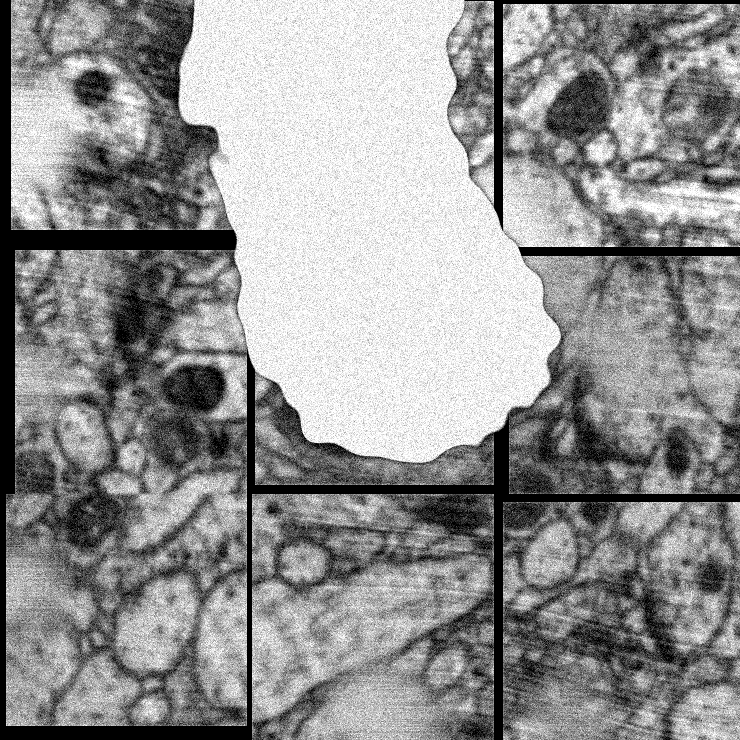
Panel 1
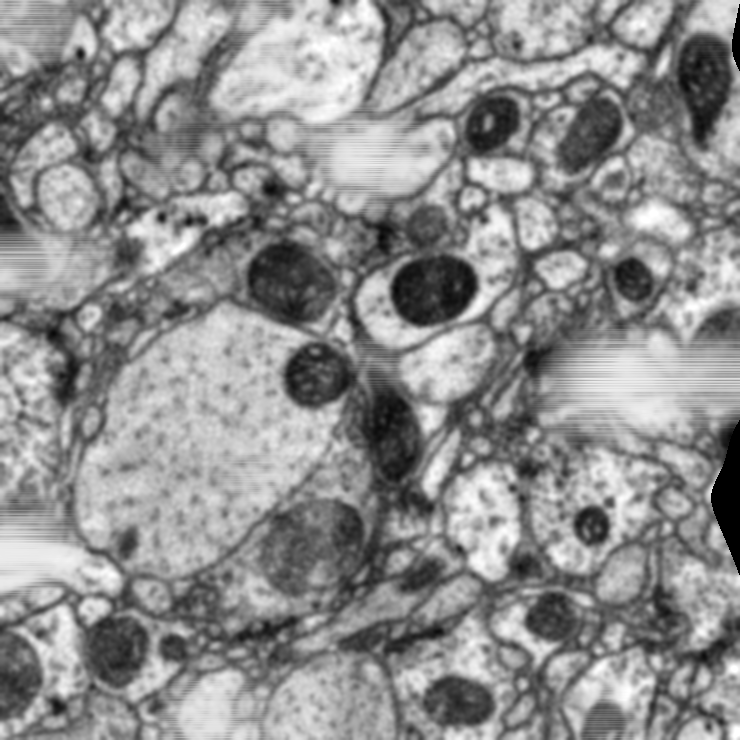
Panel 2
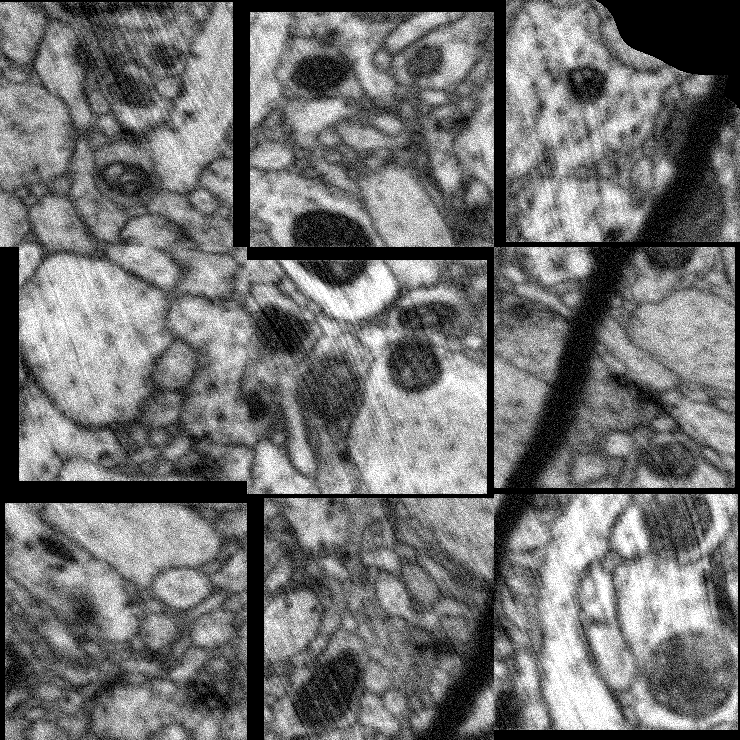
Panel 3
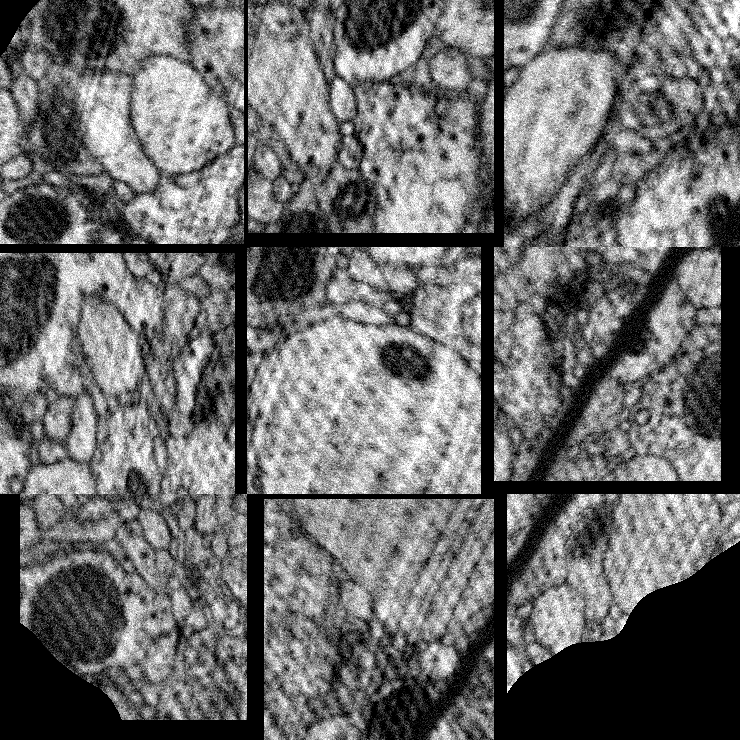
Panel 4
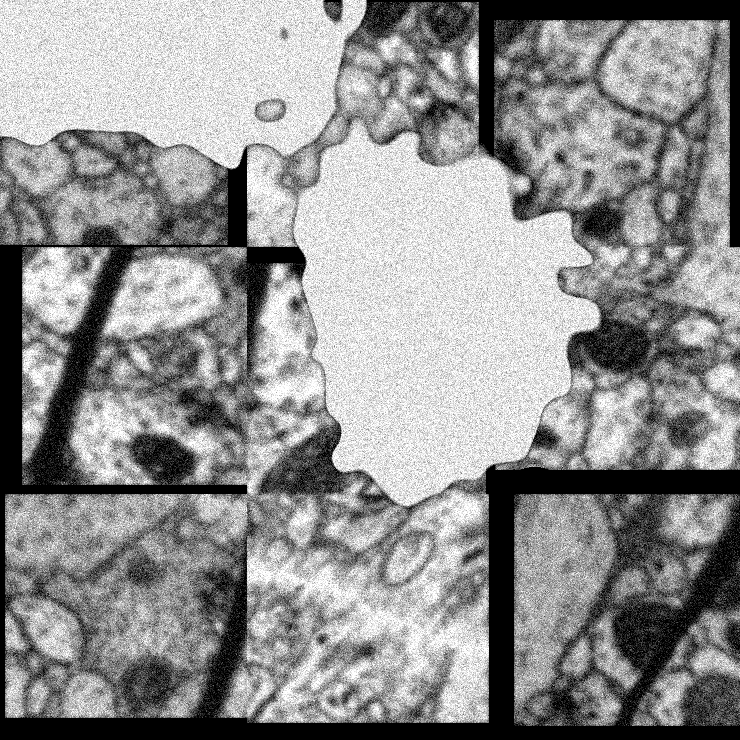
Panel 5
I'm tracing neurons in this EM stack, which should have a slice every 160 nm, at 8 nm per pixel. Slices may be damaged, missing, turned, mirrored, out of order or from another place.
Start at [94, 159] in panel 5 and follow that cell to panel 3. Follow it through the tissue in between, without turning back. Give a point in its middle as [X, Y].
[182, 587]

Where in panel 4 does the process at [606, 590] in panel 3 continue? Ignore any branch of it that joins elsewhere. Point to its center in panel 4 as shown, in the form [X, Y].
[439, 663]

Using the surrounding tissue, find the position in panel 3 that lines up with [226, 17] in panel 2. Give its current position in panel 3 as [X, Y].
[48, 452]

